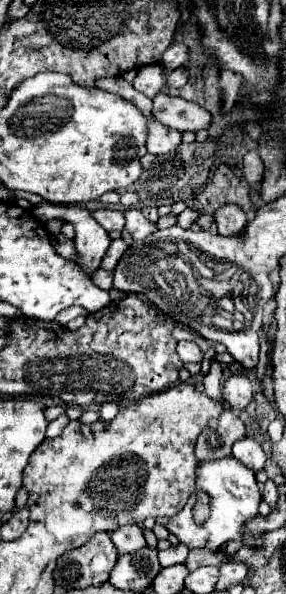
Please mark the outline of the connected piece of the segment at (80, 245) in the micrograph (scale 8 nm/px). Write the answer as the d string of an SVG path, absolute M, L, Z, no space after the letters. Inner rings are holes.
M41 202L33 208L33 216L41 222L47 222L51 218L63 218L75 226L75 250L77 260L75 264L91 276L99 266L101 260L109 248L109 234L103 230L103 226L97 226L89 210L77 208L77 206L53 206L49 202Z

